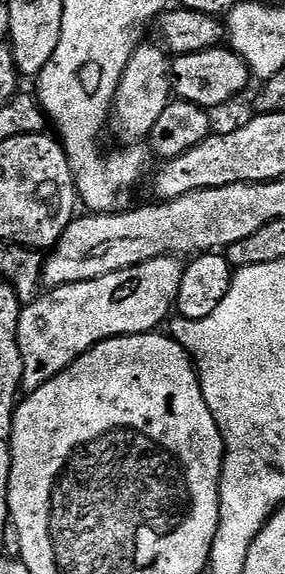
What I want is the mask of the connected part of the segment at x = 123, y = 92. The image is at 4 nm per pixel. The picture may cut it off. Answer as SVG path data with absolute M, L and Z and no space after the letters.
M143 42L134 50L122 74L115 100L112 102L113 122L116 122L115 134L121 140L120 143L124 145L142 143L150 135L161 113L172 102L171 63L167 51L158 43Z

